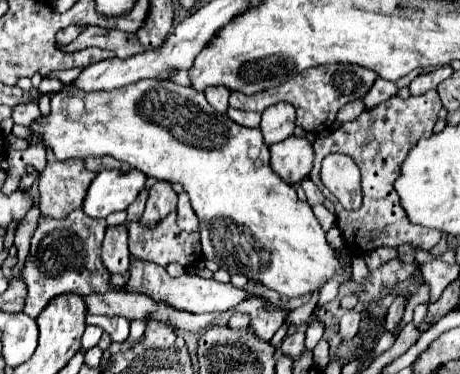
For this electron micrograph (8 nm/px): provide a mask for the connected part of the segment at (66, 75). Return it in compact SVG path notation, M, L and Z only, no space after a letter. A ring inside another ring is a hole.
M76 67L70 70L56 70L49 74L48 79L59 79L64 83L70 83L83 71L83 69Z

